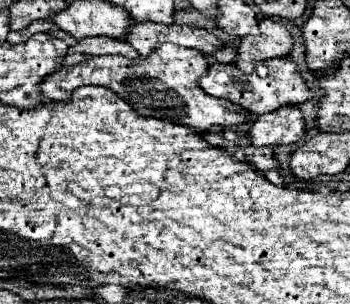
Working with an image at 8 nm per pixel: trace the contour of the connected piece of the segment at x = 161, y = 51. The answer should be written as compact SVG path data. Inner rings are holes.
M161 43L157 51L151 51L149 55L137 59L105 55L105 57L89 57L87 61L81 61L73 67L61 67L53 71L53 75L49 75L45 83L41 83L41 93L53 101L67 101L77 87L103 85L121 95L121 99L125 99L139 115L187 125L199 133L215 125L231 127L245 123L249 119L249 113L243 107L237 107L235 103L223 99L213 99L199 87L197 81L201 75L207 73L207 67L209 59L199 51L177 47L173 43Z

